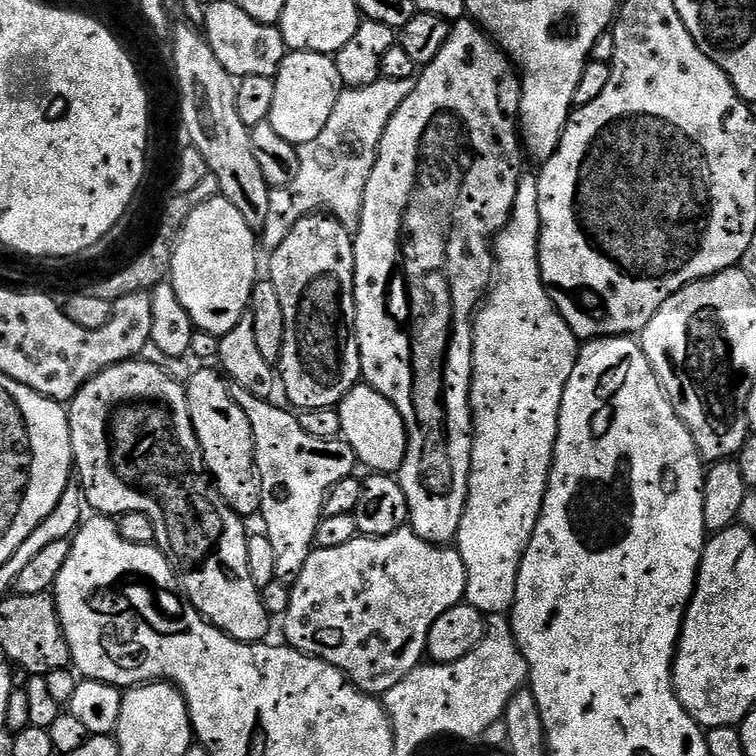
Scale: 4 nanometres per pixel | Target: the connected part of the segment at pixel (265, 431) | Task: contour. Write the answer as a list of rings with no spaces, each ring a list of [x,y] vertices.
[[[231,385],[232,397],[238,406],[250,418],[250,430],[256,447],[256,474],[260,477],[260,511],[259,519],[264,519],[263,535],[270,538],[270,546],[274,546],[274,562],[276,563],[276,579],[284,584],[292,585],[302,574],[306,566],[306,558],[310,558],[316,543],[316,531],[324,516],[324,503],[334,485],[353,475],[358,468],[354,450],[343,438],[335,440],[319,440],[306,430],[302,430],[299,419],[287,407],[279,408],[272,400],[254,398],[250,390],[242,390],[242,386]]]

